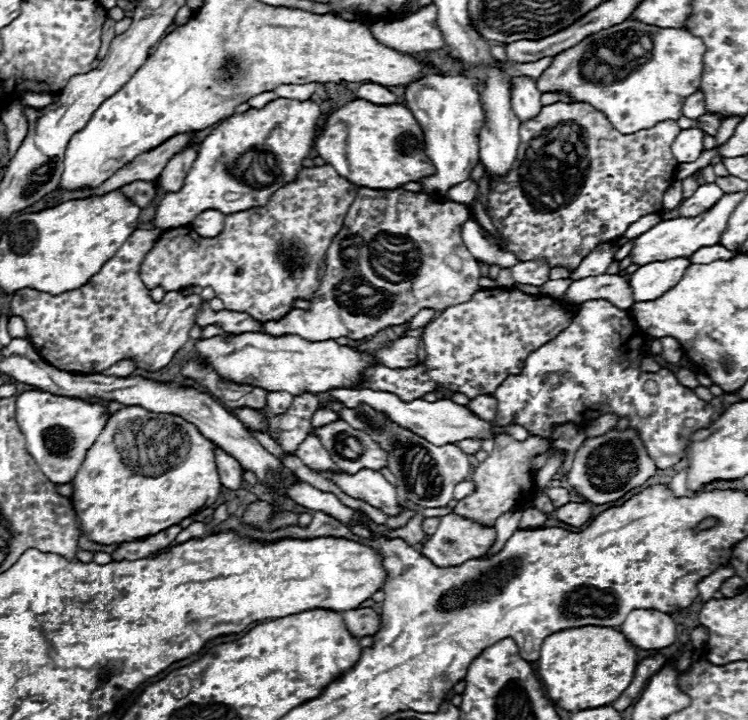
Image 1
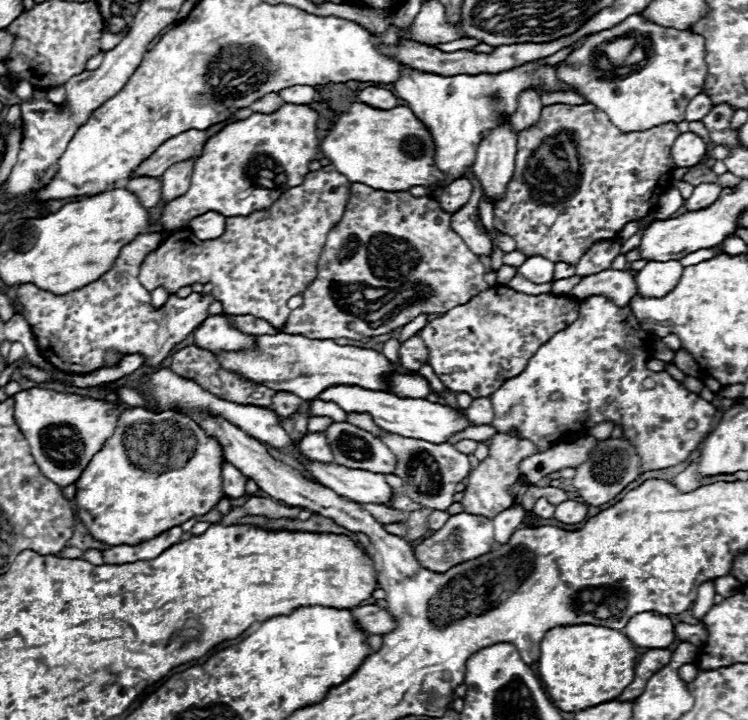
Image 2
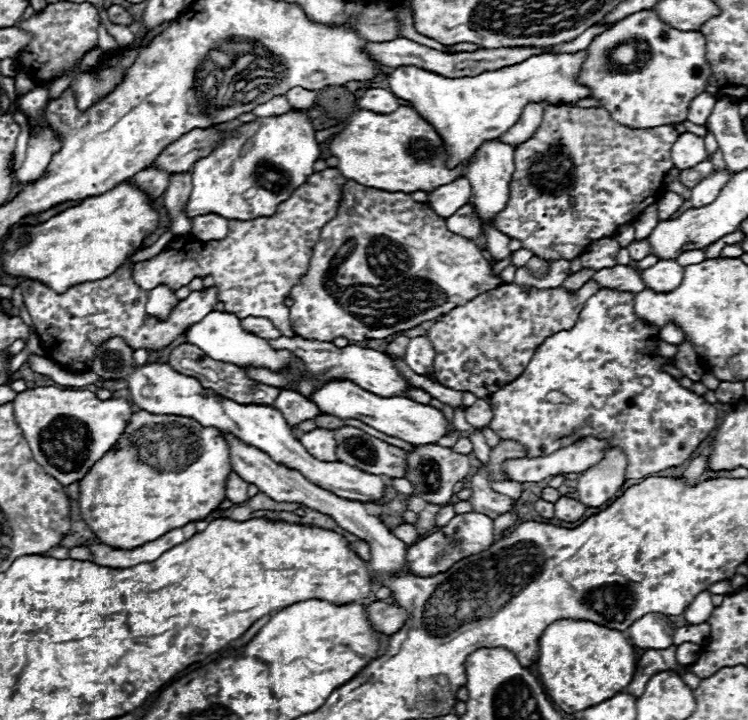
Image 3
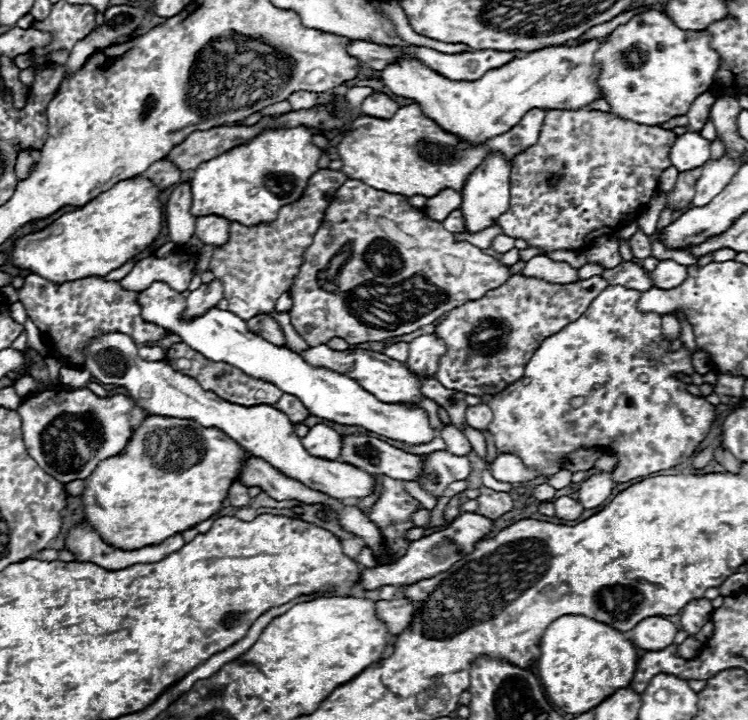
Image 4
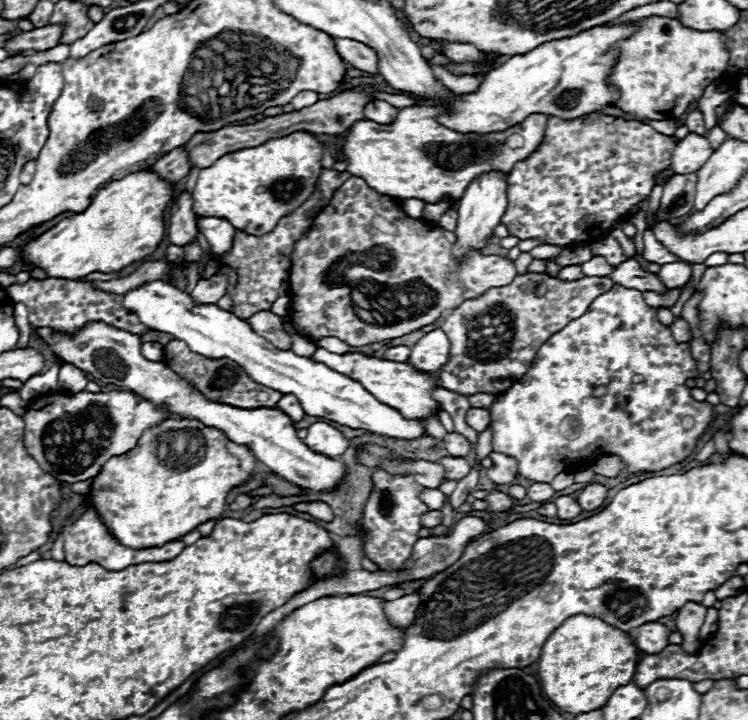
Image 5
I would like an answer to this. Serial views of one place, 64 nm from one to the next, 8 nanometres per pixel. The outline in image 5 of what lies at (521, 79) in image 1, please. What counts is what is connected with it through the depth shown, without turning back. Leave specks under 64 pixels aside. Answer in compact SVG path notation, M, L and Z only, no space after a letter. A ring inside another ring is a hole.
M410 106L410 108L398 110L398 118L394 124L376 124L372 120L358 120L350 128L350 134L342 146L342 152L348 162L346 170L352 176L366 180L366 184L370 188L374 188L376 192L394 196L398 200L416 198L416 200L424 200L426 204L436 204L442 198L448 198L452 202L458 202L474 178L478 178L486 172L492 172L492 170L510 174L518 160L526 160L532 152L536 152L544 140L546 124L548 124L548 118L544 114L530 114L522 124L516 124L502 132L460 134L460 132L454 132L454 130L442 126L436 120L436 116L442 112L444 112L444 108L436 108L436 106ZM514 134L518 134L522 138L522 146L518 146L518 148L510 146L510 136L514 136Z

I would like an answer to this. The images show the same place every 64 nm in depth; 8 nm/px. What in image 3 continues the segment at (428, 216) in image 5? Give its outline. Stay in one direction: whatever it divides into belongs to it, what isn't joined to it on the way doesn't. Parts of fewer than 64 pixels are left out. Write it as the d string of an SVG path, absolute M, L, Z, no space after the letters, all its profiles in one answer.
M465 177L458 178L454 182L434 190L432 194L428 194L430 206L442 218L452 216L458 208L462 208L468 202L468 198L470 198L470 183Z

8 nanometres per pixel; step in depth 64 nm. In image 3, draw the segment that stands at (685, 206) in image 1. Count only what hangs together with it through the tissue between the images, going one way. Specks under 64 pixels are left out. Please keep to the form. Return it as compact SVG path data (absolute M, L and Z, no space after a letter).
M728 168L724 170L714 170L710 176L706 176L702 182L698 182L694 188L692 188L692 194L690 194L690 204L692 208L700 208L700 206L706 206L710 202L714 202L714 198L720 194L720 190L726 186L726 182L730 180L732 172Z

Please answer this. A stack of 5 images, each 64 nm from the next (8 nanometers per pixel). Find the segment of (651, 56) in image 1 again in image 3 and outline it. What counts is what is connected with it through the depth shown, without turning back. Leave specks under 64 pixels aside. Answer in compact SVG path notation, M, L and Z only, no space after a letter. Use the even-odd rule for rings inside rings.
M642 10L630 14L592 40L588 46L588 60L584 62L578 80L592 90L592 98L600 100L616 122L634 128L654 128L686 120L690 102L706 90L708 78L710 62L706 60L704 34L676 30L662 22L654 10ZM632 40L638 40L646 54L642 60L642 72L640 68L616 66L608 58L614 48Z

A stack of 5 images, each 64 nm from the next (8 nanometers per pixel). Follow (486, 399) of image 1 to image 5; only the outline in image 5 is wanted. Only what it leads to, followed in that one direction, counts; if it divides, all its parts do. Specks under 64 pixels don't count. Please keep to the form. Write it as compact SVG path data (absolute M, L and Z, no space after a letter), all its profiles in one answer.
M470 408L466 414L466 424L472 426L476 432L484 432L490 424L490 412L482 408Z

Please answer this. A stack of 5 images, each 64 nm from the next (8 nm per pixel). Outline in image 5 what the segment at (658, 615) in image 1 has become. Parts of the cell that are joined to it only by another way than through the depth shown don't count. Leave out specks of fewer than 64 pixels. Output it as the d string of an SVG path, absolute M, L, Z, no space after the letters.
M648 622L642 624L636 630L636 638L634 644L644 652L644 654L654 654L654 652L662 652L662 648L668 646L668 634L670 630L658 622Z

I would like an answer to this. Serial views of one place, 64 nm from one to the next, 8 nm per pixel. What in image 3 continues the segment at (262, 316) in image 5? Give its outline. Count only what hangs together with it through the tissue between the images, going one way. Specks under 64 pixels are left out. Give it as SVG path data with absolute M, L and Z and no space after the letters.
M244 318L242 326L252 334L262 336L264 340L276 340L278 336L282 336L282 332L278 332L278 328L274 328L274 324L266 318Z

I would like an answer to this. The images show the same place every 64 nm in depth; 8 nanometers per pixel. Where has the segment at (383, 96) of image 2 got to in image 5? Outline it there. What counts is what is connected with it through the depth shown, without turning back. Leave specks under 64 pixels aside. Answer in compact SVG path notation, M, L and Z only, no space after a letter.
M374 100L374 102L366 104L366 108L364 108L364 118L374 120L378 124L392 124L396 120L396 116L398 116L398 110L384 100Z

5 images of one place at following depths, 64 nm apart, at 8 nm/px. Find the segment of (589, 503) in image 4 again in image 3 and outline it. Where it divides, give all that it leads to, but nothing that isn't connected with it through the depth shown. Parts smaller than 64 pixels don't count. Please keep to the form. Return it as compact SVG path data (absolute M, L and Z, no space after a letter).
M606 448L604 460L580 474L578 500L586 508L598 508L608 502L624 484L624 468L624 452L620 448Z

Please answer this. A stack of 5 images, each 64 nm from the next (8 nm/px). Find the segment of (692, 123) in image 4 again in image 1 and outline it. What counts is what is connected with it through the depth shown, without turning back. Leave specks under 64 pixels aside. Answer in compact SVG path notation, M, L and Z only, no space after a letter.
M696 92L696 94L688 96L686 102L684 102L682 112L684 112L684 116L690 118L690 120L698 120L702 114L706 114L706 104L704 104L702 92Z

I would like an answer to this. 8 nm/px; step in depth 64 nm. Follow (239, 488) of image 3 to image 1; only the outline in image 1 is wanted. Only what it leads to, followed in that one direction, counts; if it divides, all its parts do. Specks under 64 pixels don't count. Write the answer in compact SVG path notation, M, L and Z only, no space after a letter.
M216 448L216 466L218 466L218 476L224 488L228 490L242 488L242 468L222 448Z

